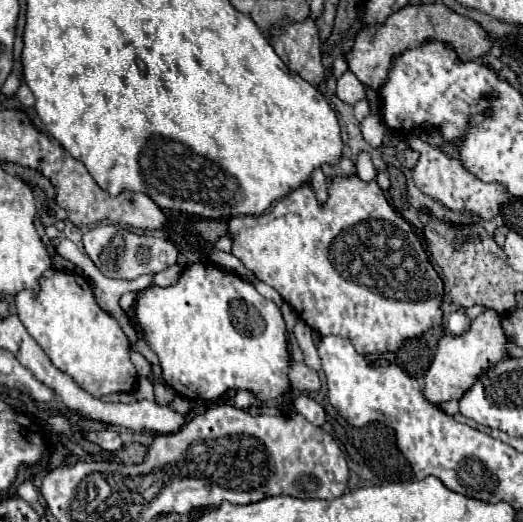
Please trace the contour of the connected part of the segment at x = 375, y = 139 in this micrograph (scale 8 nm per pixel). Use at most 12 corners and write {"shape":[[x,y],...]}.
{"shape":[[378,115],[360,123],[372,147],[382,145],[386,125]]}

